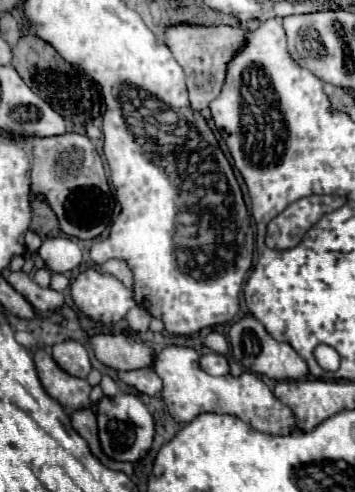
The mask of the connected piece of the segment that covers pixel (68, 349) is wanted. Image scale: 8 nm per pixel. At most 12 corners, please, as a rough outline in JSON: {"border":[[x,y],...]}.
{"border":[[77,341],[57,343],[55,363],[69,375],[85,379],[91,361]]}

